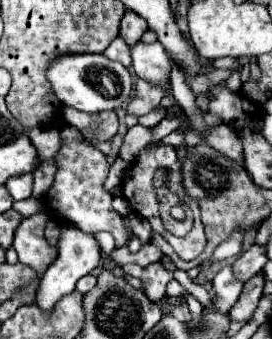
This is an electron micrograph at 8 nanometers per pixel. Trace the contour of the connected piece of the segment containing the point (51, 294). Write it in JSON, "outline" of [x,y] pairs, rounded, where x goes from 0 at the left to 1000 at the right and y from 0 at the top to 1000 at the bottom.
{"outline":[[[217,655],[217,673],[224,673],[224,702],[217,702],[217,720],[210,720],[217,755],[180,785],[165,814],[151,820],[151,838],[143,838],[143,855],[136,855],[129,891],[136,891],[136,903],[151,903],[151,914],[188,914],[217,891],[224,873],[276,855],[276,838],[283,838],[290,820],[320,814],[371,773],[371,732],[364,732],[364,714],[342,690],[313,690],[313,684],[283,678],[276,667],[254,667],[254,655]]]}

